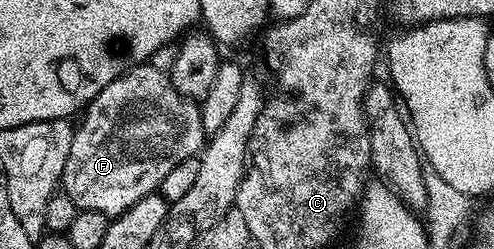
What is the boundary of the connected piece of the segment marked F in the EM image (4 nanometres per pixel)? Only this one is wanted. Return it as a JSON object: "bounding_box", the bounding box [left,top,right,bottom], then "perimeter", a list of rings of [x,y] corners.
{"bounding_box":[60,63,208,219],"perimeter":[[[154,63],[132,65],[112,79],[104,91],[94,96],[81,117],[82,122],[77,122],[74,131],[60,185],[79,211],[102,212],[109,219],[128,211],[140,203],[140,199],[151,196],[164,175],[168,175],[176,163],[184,163],[184,159],[195,156],[208,137],[202,126],[199,102],[191,97],[182,97],[169,76],[163,70],[161,73]]]}

